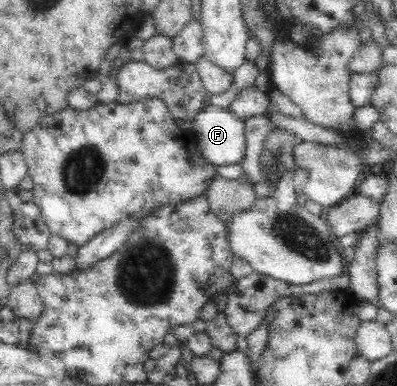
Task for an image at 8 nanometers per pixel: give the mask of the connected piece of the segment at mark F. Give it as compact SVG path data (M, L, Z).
M213 105L201 109L193 118L193 126L190 129L197 142L200 157L205 158L218 168L224 165L242 164L246 153L245 122L236 118L230 110Z

